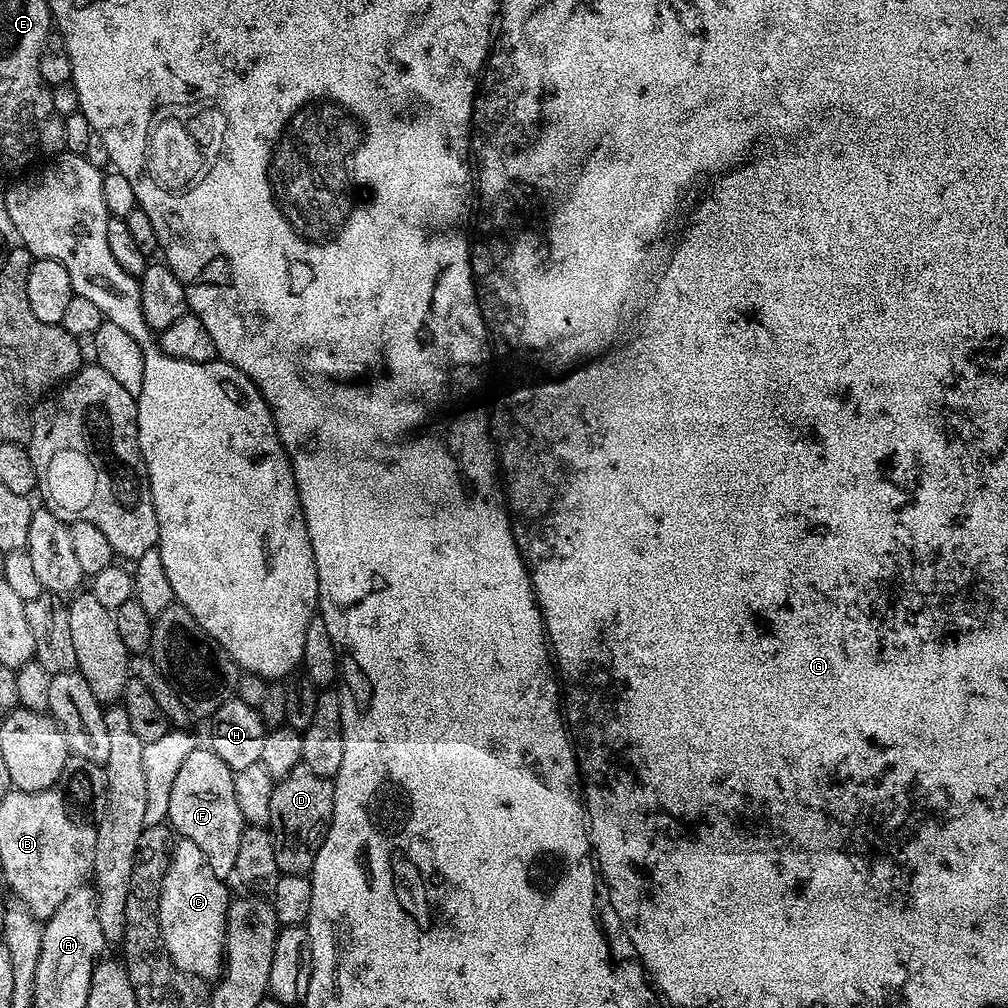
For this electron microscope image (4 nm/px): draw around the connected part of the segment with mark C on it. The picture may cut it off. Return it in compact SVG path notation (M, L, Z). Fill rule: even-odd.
M177 839L170 848L168 869L162 878L158 918L164 950L176 968L212 982L224 967L224 927L228 925L229 885L210 870L206 854L194 842Z

